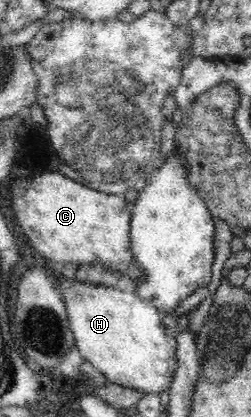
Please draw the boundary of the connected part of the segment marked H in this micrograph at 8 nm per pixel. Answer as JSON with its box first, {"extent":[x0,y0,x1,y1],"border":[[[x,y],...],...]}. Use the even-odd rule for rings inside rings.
{"extent":[58,274,176,397],"border":[[[58,274],[61,283],[60,294],[65,302],[66,312],[75,345],[85,361],[92,363],[106,378],[107,383],[125,385],[125,388],[139,390],[141,397],[160,394],[171,389],[176,372],[176,332],[162,322],[162,314],[155,307],[143,301],[135,292],[124,292],[111,286],[93,285],[79,282],[77,278],[65,278]]]}

